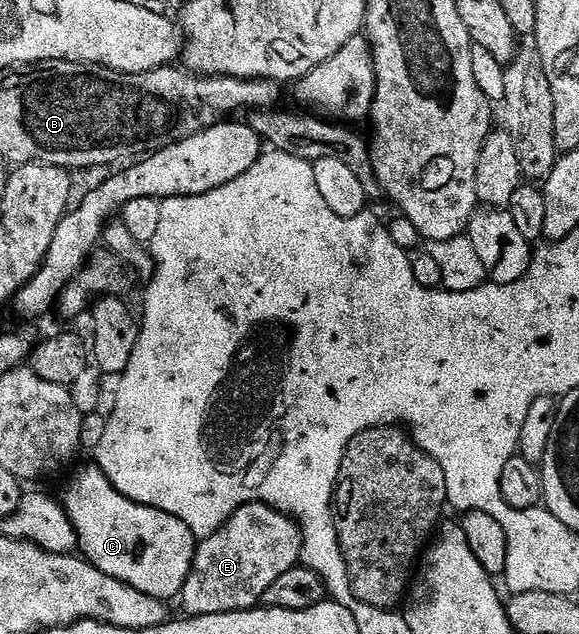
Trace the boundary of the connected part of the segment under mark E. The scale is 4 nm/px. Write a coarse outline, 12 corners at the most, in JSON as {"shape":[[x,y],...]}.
{"shape":[[244,504],[197,543],[192,618],[255,609],[299,565],[302,530]]}

